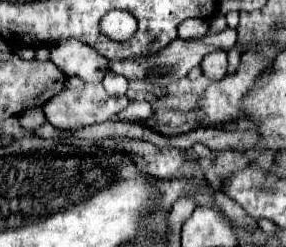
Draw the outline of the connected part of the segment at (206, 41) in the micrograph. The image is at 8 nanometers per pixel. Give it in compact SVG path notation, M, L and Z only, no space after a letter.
M223 30L219 34L205 34L201 38L191 38L191 40L175 40L171 42L169 46L165 46L163 50L151 54L151 56L145 56L145 58L135 58L135 60L119 60L119 62L109 62L111 70L115 74L123 74L127 76L127 80L145 80L153 86L167 86L171 82L177 82L181 80L183 76L187 76L187 72L195 66L201 64L201 60L205 58L205 54L213 52L213 50L225 50L229 52L237 42L237 30Z

